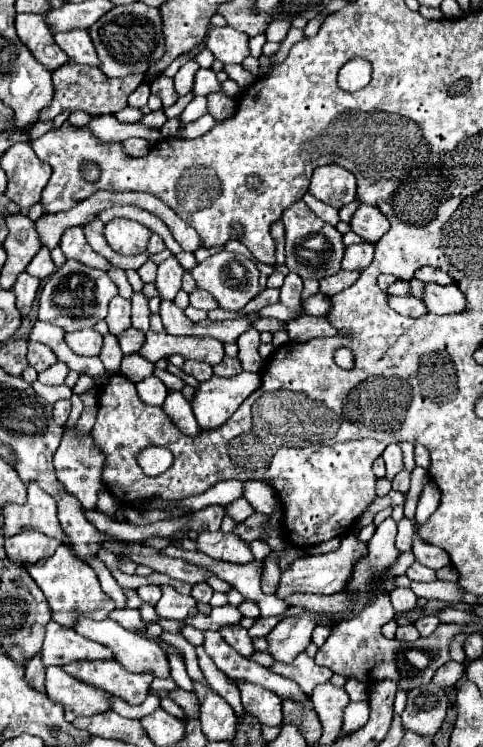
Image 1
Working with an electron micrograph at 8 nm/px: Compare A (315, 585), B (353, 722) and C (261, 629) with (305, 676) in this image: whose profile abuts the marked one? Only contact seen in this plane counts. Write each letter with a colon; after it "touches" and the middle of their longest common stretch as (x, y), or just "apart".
A: apart
B: apart
C: apart

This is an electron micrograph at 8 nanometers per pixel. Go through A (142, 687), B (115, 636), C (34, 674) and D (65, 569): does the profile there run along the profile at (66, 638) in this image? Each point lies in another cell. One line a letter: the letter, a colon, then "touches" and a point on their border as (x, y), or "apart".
A: touches (88, 660)
B: touches (95, 641)
C: touches (41, 660)
D: touches (61, 624)

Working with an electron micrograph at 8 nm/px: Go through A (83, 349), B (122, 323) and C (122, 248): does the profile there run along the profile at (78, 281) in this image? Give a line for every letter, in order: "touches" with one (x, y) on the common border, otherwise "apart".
A: touches (77, 330)
B: touches (108, 306)
C: apart

